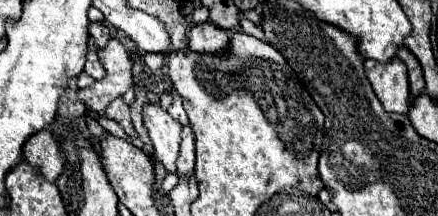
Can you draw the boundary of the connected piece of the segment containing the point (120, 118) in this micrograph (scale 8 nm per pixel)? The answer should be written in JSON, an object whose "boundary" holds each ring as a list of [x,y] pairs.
{"boundary":[[[121,97],[115,99],[115,101],[103,111],[103,117],[109,117],[109,119],[117,121],[117,123],[123,127],[123,131],[125,131],[127,135],[137,137],[137,131],[135,131],[133,123],[131,123],[131,117],[129,117],[129,105],[127,105]]]}

